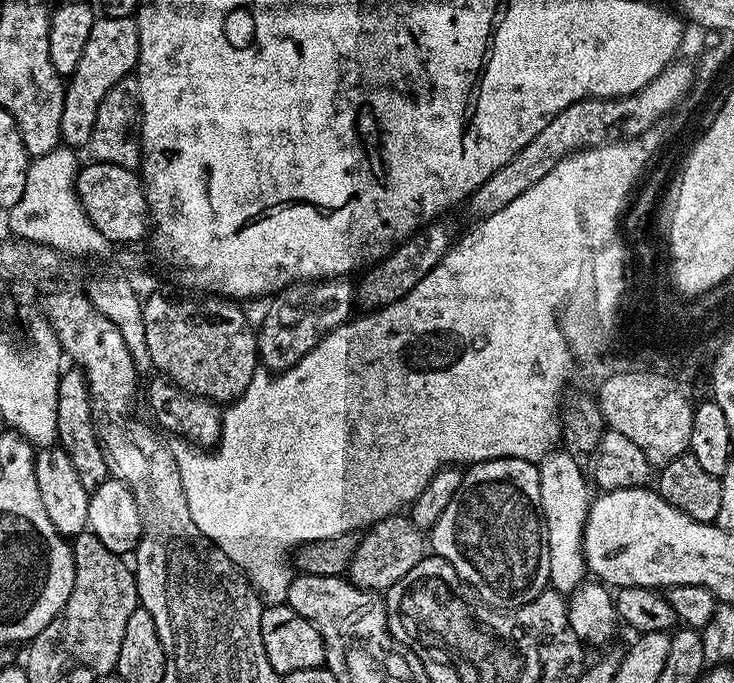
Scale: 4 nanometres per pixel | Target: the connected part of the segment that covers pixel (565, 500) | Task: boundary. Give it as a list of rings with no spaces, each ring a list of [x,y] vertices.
[[[553,450],[539,461],[538,490],[542,494],[544,532],[548,535],[550,584],[561,594],[571,594],[586,580],[584,562],[584,527],[588,517],[590,480],[580,469],[581,461],[567,450]]]

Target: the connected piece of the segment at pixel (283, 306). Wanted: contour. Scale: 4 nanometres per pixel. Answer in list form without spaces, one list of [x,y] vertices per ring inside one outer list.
[[[345,277],[300,282],[281,289],[268,303],[268,310],[256,328],[256,349],[261,365],[275,374],[296,365],[326,333],[351,317],[356,304],[355,285]]]

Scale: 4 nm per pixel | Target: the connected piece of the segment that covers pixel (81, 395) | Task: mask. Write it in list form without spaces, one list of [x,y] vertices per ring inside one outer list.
[[[75,366],[59,373],[54,385],[56,401],[58,402],[58,422],[56,423],[56,439],[58,447],[66,450],[70,458],[70,466],[74,466],[74,474],[78,474],[79,481],[91,494],[102,486],[102,482],[109,480],[108,463],[104,457],[104,445],[101,444],[96,433],[96,420],[92,417],[92,400],[90,390],[83,372]]]

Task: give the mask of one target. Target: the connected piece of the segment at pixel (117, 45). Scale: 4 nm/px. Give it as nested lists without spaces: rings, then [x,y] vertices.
[[[104,16],[97,19],[96,25],[90,30],[86,50],[82,50],[82,59],[78,61],[74,74],[66,80],[60,139],[67,147],[73,150],[87,149],[90,134],[94,130],[94,118],[102,98],[106,98],[106,90],[110,90],[114,82],[133,75],[139,53],[138,26],[132,16]]]

